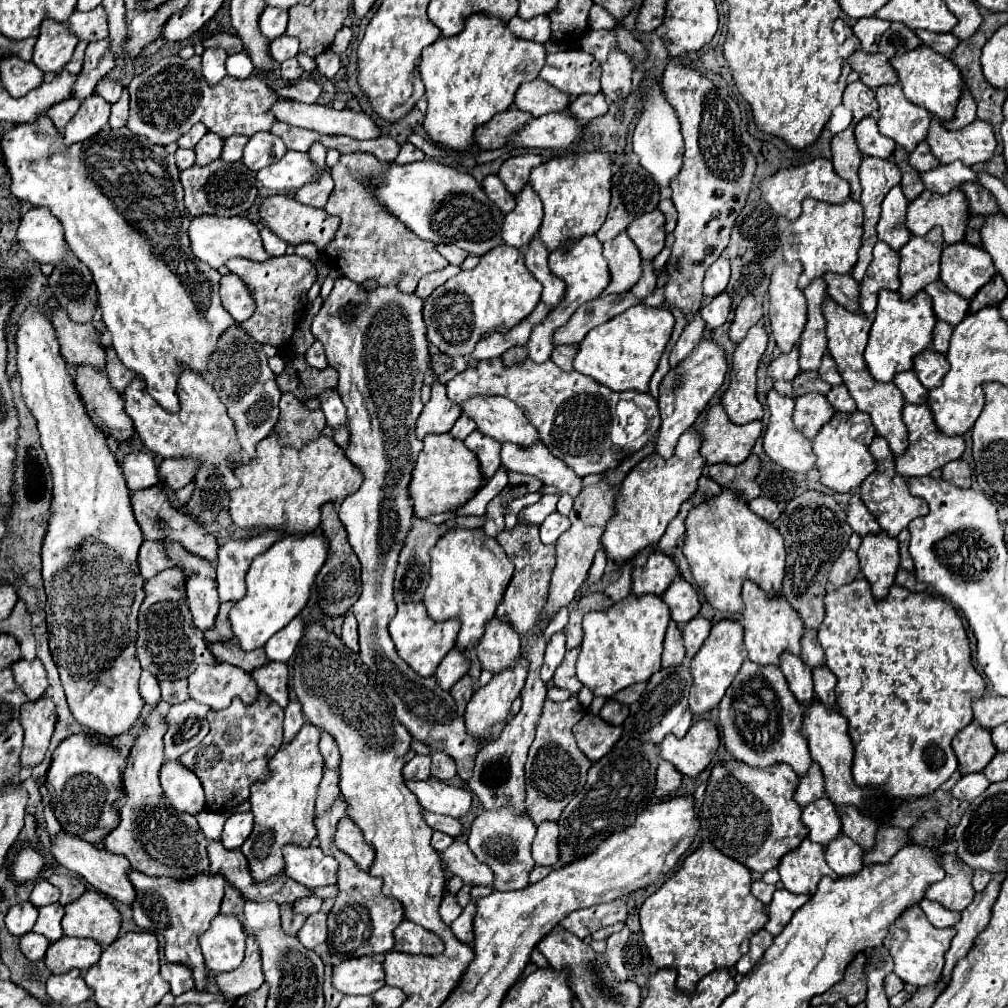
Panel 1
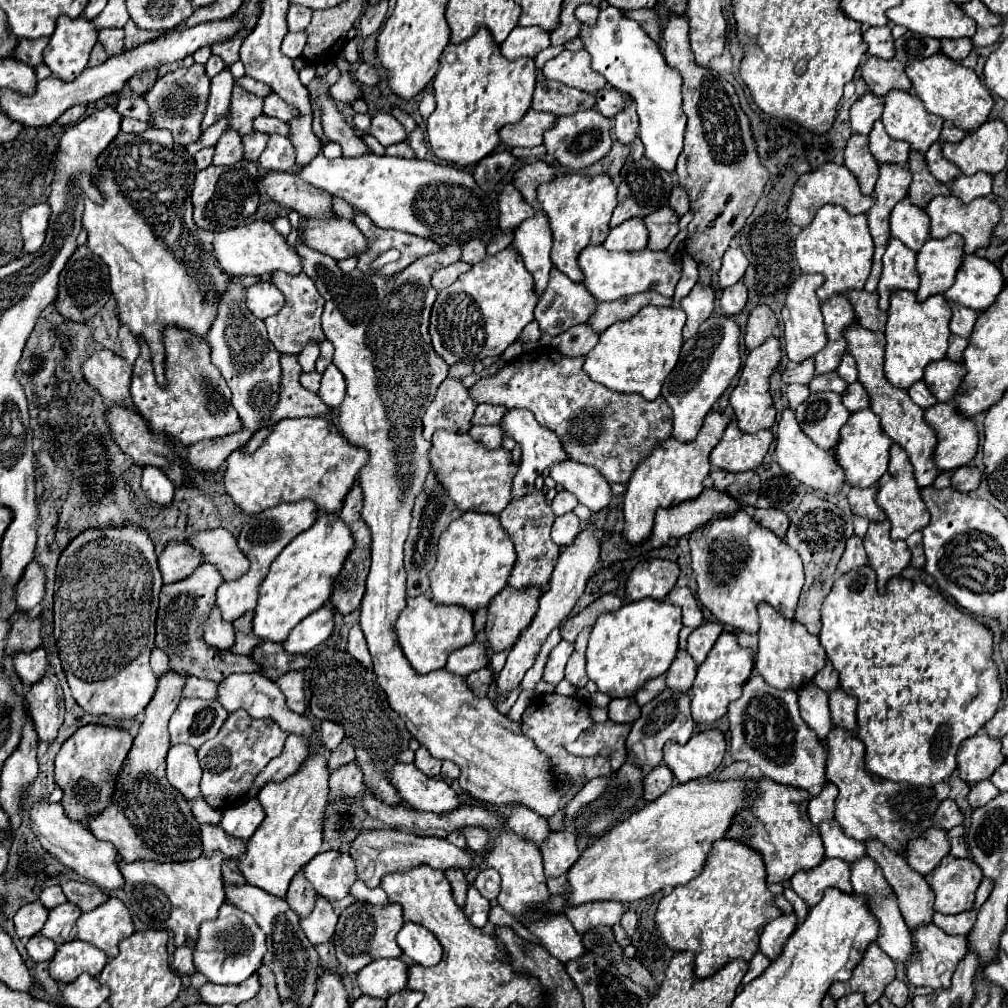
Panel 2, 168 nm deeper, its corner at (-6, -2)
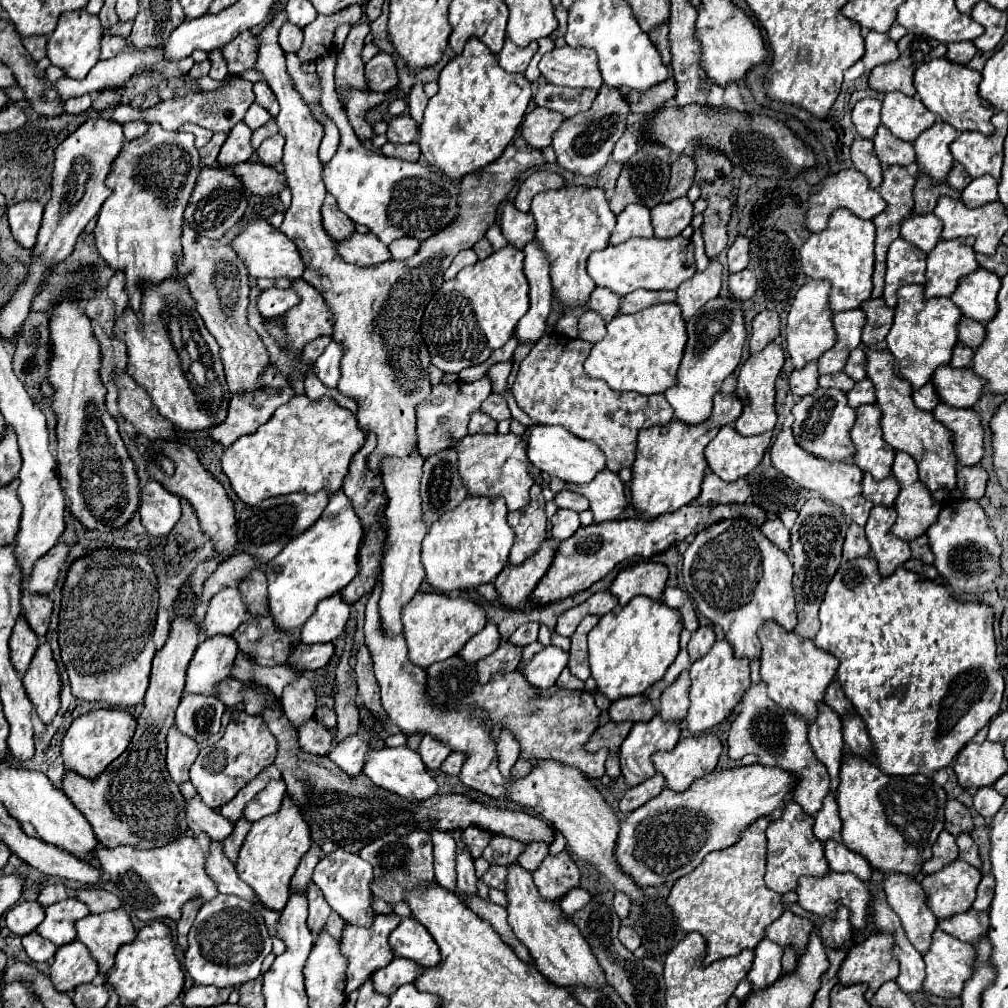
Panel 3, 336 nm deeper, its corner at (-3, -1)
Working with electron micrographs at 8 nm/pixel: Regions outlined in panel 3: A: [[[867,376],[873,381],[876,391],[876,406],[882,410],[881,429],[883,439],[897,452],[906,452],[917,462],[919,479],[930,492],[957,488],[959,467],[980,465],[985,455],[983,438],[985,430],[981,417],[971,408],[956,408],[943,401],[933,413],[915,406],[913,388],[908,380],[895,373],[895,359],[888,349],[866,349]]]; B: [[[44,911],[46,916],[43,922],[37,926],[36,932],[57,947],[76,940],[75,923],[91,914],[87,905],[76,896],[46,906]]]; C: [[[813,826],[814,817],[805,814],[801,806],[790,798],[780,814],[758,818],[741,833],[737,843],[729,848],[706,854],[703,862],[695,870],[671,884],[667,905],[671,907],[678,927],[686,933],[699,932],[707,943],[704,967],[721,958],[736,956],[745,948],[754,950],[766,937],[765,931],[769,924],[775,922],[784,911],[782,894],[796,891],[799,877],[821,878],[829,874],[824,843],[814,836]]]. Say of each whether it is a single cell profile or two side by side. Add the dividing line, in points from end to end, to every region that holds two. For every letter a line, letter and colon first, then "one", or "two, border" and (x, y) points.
A: two, border (932, 413), (951, 432), (953, 451), (959, 466)
B: one
C: two, border (773, 816), (765, 830), (767, 850), (763, 881), (771, 890), (781, 894)

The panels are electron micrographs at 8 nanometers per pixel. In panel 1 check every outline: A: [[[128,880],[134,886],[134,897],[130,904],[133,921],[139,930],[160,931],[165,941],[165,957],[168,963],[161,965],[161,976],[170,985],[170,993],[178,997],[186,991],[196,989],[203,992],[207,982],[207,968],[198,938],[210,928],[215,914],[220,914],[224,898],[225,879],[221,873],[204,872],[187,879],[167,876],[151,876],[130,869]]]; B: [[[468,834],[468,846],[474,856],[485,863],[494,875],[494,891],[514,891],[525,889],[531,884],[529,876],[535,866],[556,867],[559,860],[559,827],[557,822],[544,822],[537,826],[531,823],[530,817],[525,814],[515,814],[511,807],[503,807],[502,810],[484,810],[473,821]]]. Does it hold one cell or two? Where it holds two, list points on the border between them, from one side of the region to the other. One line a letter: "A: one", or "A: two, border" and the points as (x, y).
A: two, border (168, 962), (181, 962), (186, 965), (192, 972), (195, 988)
B: two, border (537, 826), (530, 846), (531, 857), (535, 865)

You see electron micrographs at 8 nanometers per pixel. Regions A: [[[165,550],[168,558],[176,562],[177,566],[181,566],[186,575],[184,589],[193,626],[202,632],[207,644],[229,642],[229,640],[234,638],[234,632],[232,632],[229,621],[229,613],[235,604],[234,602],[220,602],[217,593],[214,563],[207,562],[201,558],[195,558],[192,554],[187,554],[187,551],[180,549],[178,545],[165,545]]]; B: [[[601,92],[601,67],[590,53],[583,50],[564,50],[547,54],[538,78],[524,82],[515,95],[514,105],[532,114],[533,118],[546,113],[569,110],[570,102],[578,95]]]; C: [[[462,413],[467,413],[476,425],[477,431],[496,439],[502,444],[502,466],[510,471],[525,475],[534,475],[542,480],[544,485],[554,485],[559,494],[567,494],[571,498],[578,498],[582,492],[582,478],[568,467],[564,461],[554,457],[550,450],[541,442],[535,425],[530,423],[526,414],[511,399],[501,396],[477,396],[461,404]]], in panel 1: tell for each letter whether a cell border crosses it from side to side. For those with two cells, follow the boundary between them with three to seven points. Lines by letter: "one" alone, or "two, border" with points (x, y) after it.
A: two, border (221, 602), (214, 620), (214, 626), (202, 633)
B: two, border (538, 78), (545, 80), (560, 90), (564, 90), (572, 98)
C: two, border (539, 442), (522, 447), (511, 442), (504, 442), (502, 444)

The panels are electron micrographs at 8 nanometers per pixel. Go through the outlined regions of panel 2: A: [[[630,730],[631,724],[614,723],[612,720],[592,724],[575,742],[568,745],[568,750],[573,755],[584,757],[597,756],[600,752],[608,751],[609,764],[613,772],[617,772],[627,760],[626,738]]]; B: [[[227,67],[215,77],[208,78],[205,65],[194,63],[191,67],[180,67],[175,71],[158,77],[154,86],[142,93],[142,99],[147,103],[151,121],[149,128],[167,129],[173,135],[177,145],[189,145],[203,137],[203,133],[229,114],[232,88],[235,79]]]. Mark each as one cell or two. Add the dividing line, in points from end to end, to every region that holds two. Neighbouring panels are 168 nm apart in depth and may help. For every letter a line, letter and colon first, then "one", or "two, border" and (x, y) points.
A: one
B: two, border (211, 78), (207, 103), (199, 125), (202, 133)

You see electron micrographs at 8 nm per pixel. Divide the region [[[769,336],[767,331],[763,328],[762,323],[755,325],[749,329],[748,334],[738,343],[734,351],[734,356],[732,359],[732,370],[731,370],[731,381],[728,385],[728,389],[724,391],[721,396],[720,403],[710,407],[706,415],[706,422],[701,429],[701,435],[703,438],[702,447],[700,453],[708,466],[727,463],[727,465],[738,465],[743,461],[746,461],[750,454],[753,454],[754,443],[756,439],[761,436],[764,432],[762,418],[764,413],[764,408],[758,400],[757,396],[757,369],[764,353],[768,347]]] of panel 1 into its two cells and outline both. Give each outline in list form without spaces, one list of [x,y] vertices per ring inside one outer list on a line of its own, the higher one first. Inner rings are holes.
[[[759,323],[749,329],[746,337],[735,348],[736,351],[734,351],[732,359],[731,381],[720,399],[728,418],[735,425],[746,425],[746,423],[761,420],[765,414],[757,396],[757,369],[768,347],[768,340],[767,331],[763,328],[762,323]]]
[[[721,403],[710,407],[701,429],[703,438],[700,453],[708,466],[727,463],[738,465],[753,454],[756,439],[764,432],[762,420],[735,425]]]

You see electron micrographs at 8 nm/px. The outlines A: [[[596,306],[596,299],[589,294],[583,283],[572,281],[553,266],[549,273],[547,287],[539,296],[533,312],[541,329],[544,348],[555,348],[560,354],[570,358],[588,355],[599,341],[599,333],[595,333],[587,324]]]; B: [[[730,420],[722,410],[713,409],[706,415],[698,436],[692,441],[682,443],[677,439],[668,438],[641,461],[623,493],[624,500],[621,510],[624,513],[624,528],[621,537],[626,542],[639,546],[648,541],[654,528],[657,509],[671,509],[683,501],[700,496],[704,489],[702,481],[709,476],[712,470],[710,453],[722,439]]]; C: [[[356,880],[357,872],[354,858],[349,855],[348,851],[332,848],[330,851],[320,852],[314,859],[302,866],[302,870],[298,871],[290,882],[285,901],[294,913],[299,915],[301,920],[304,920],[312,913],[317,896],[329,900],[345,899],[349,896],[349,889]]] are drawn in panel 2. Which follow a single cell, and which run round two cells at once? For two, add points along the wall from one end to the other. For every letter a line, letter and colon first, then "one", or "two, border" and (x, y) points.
A: two, border (586, 323), (581, 322), (563, 330), (550, 342), (551, 346)
B: one
C: two, border (302, 870), (303, 876), (317, 895)

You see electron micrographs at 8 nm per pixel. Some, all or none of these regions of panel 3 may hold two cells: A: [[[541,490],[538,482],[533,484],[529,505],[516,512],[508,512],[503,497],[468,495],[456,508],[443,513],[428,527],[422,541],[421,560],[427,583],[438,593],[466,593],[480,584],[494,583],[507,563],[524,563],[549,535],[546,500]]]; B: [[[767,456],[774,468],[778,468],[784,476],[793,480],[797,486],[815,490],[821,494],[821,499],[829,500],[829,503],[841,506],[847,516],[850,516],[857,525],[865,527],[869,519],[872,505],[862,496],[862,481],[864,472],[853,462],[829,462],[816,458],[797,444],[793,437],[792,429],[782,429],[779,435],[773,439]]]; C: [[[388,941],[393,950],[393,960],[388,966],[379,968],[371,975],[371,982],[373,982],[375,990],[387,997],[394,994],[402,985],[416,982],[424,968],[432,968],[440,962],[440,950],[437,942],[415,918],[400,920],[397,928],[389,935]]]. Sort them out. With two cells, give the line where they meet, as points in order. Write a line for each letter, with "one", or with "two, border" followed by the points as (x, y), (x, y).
A: two, border (508, 512), (506, 519), (513, 532), (513, 540), (507, 556), (509, 562)
B: one
C: two, border (394, 956), (401, 955), (413, 959), (424, 967)

